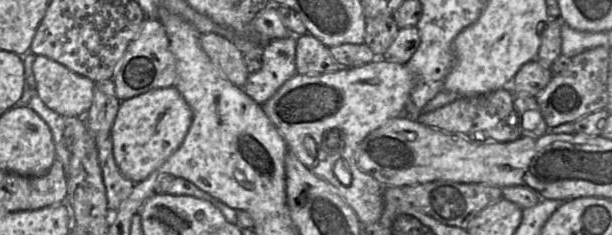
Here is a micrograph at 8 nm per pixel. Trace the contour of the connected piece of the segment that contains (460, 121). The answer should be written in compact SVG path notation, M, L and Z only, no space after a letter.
M503 87L483 94L464 95L431 112L421 113L418 122L445 132L457 133L477 142L510 142L521 137L513 105L514 93Z

